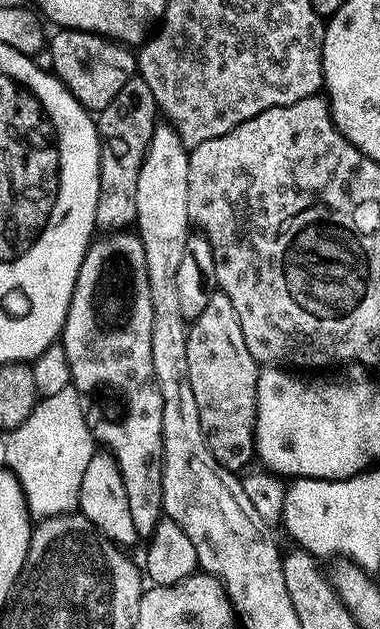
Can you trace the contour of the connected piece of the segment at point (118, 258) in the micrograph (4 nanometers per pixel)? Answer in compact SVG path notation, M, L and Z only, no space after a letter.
M108 232L89 246L78 272L62 331L62 345L72 373L71 385L84 403L84 415L92 437L116 458L130 499L132 529L141 539L152 537L164 514L162 500L162 392L150 360L150 328L154 328L154 308L150 304L150 280L146 276L146 252L135 232Z

